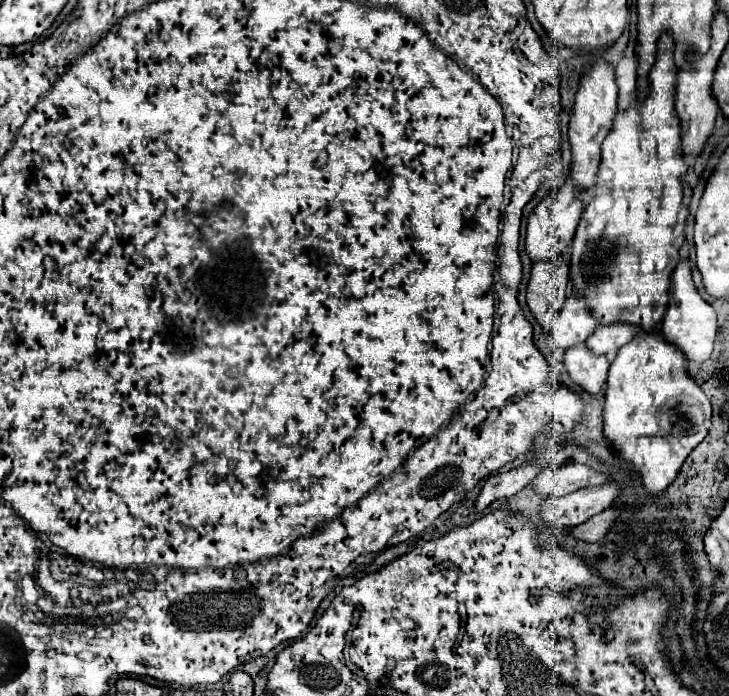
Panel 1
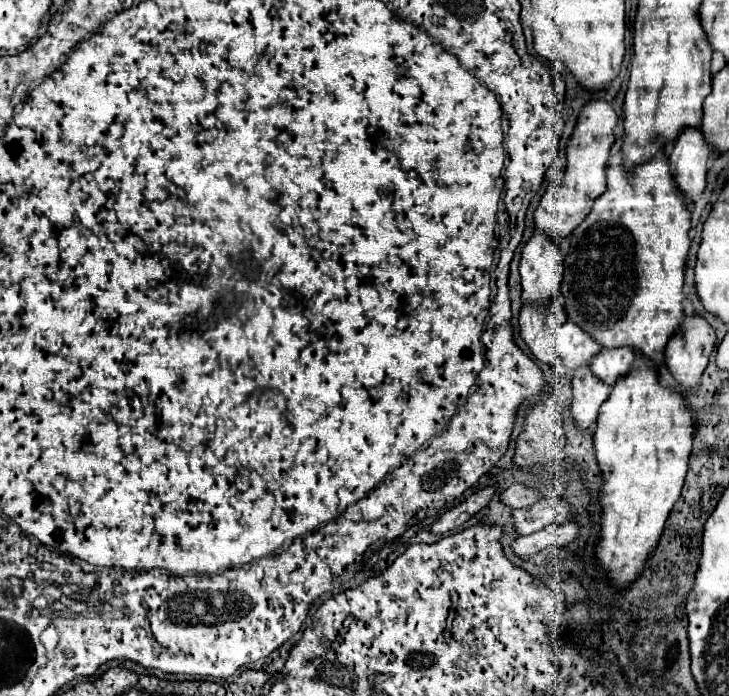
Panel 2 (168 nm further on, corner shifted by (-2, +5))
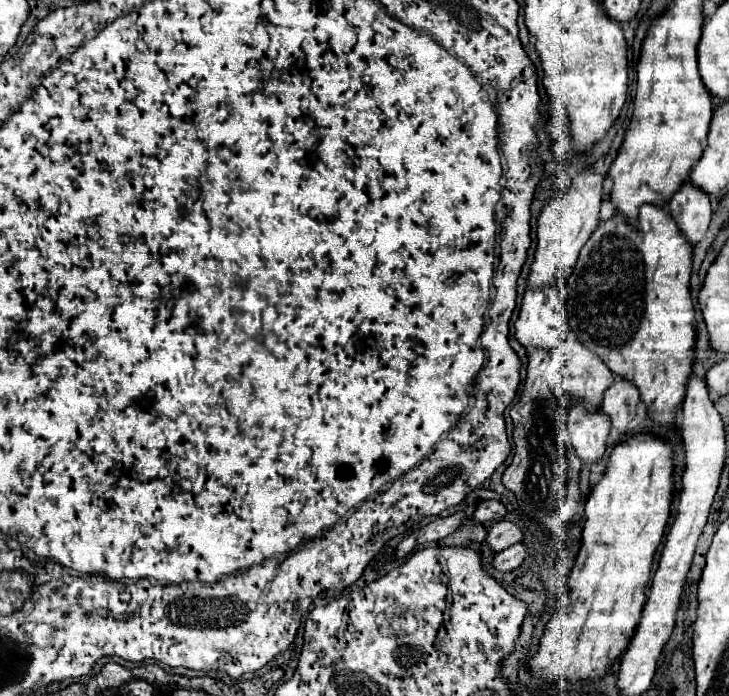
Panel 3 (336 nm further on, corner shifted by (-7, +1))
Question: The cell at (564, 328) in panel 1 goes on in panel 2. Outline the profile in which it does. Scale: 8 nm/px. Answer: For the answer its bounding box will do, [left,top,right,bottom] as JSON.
[556,320,600,370]

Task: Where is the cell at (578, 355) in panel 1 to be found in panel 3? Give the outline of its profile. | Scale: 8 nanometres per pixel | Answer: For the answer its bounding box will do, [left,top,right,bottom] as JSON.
[567,404,611,464]

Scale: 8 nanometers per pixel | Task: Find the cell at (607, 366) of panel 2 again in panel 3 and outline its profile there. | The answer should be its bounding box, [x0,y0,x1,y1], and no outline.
[603,378,639,434]

